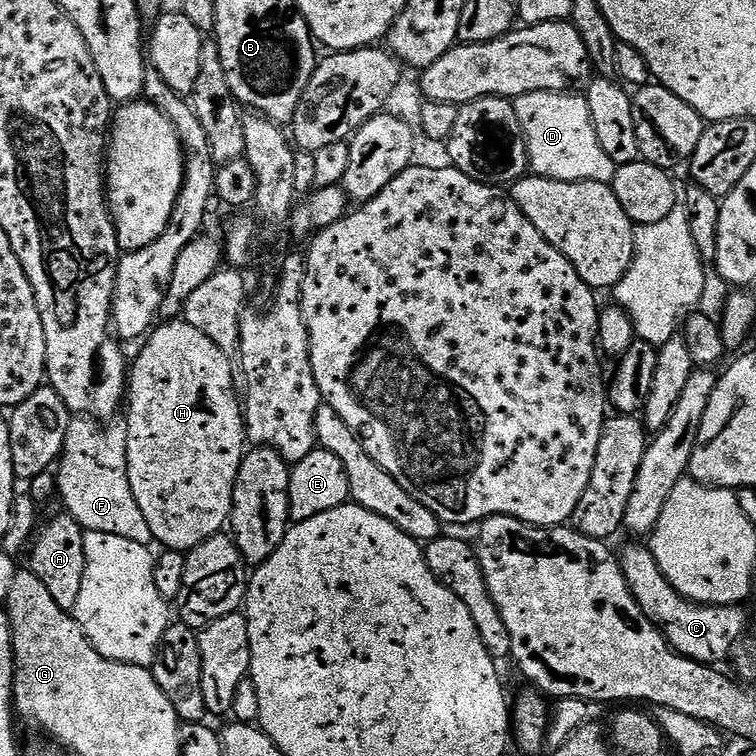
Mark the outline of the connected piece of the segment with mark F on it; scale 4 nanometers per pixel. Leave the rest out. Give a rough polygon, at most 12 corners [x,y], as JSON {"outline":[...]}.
{"outline":[[69,419],[55,472],[85,533],[153,543],[128,425]]}

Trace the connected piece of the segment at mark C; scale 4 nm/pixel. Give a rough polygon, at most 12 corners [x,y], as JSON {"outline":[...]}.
{"outline":[[651,547],[619,549],[638,602],[678,655],[716,666],[748,628],[740,604],[696,604]]}

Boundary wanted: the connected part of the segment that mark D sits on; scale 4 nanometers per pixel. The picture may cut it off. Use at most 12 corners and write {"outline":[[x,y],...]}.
{"outline":[[587,95],[514,103],[535,175],[611,184]]}

